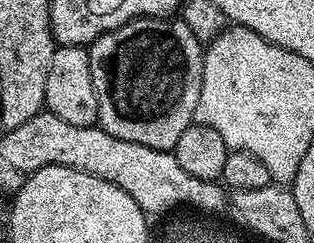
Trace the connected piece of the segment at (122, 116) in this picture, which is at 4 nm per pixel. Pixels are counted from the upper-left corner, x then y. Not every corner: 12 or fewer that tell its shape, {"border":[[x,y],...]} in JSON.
{"border":[[132,18],[87,49],[97,122],[173,151],[194,125],[203,43]]}

